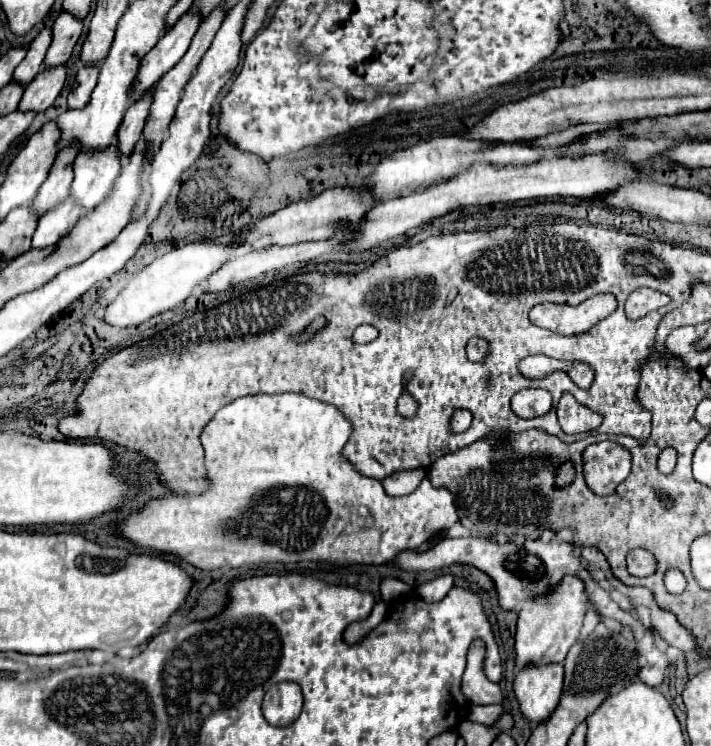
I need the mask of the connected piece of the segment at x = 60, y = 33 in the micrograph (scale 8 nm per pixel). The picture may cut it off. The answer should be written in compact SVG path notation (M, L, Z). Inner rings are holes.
M61 11L61 15L53 23L53 41L47 49L43 65L45 67L59 67L59 63L67 63L81 31L83 31L83 21Z

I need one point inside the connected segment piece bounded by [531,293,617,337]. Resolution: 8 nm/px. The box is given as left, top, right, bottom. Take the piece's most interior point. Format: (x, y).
(563, 319)

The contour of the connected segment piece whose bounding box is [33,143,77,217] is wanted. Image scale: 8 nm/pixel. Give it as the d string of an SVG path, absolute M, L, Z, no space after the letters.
M77 143L71 145L69 149L63 149L55 157L55 163L53 163L53 167L49 171L49 177L39 187L39 193L37 193L35 201L33 201L35 215L43 217L45 211L51 211L51 209L59 207L59 203L63 203L65 197L69 197L75 155L77 155Z

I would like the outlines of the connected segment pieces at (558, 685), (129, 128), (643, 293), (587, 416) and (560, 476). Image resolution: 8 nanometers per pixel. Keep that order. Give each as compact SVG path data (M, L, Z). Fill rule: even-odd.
M551 663L551 665L543 665L543 667L525 667L515 675L513 693L519 701L519 711L533 727L543 723L545 719L549 719L551 713L555 711L555 707L559 705L559 699L563 693L563 679L565 679L563 663Z
M147 93L141 97L137 103L133 103L121 121L121 127L117 131L117 143L119 143L119 155L123 159L129 159L135 151L135 143L141 141L141 131L145 125L145 119L149 115L149 105L151 105L151 95Z
M637 289L629 295L629 301L627 301L626 315L637 319L637 317L643 317L647 315L649 311L655 311L663 305L669 303L669 297L659 293L659 291L653 291L653 289Z
M563 393L557 405L557 417L565 433L595 431L603 423L603 417L599 417L597 411L583 407L583 403L579 403L571 393Z
M571 462L563 463L557 472L557 481L555 481L555 485L557 485L557 487L565 487L565 485L569 485L569 483L573 481L573 477L575 477L575 468L573 464Z

